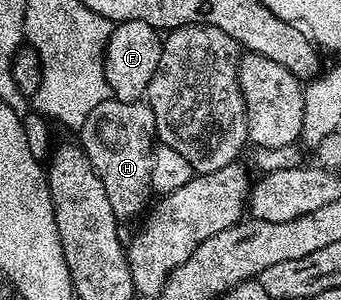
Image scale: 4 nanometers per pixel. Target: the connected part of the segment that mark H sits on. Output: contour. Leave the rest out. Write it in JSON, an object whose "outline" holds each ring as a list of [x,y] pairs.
{"outline":[[[106,99],[83,117],[79,132],[82,150],[104,184],[113,214],[120,222],[126,222],[138,214],[143,215],[154,194],[150,186],[151,160],[156,140],[155,116],[149,103]]]}

